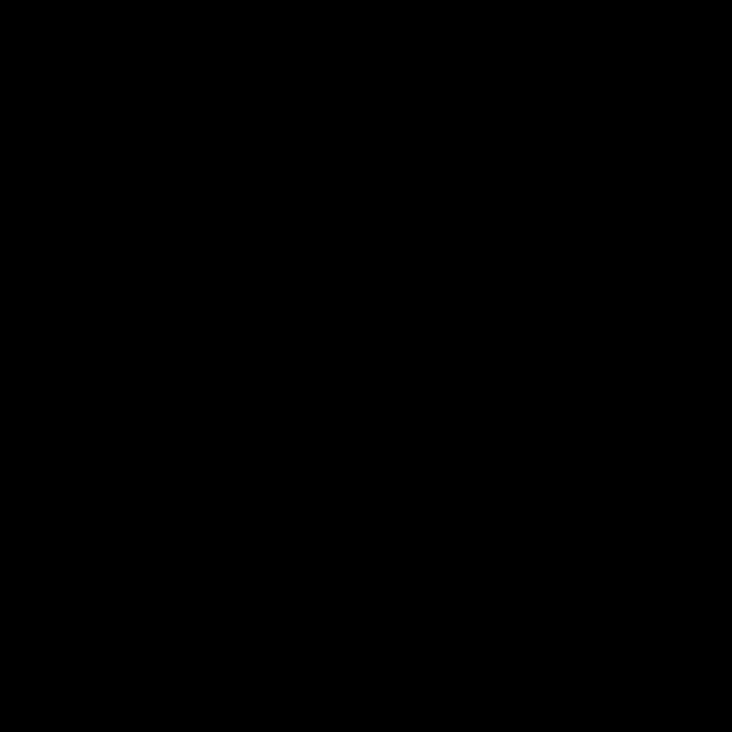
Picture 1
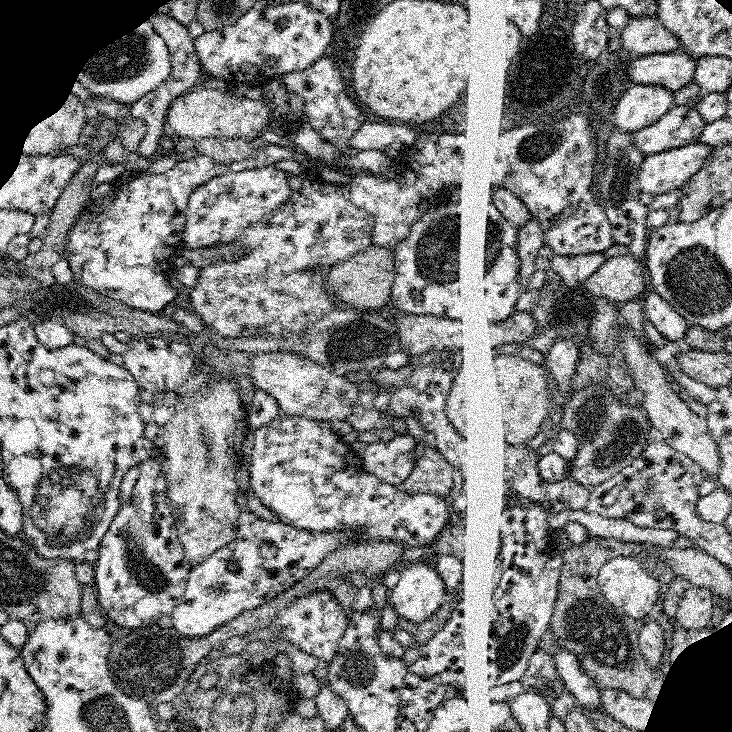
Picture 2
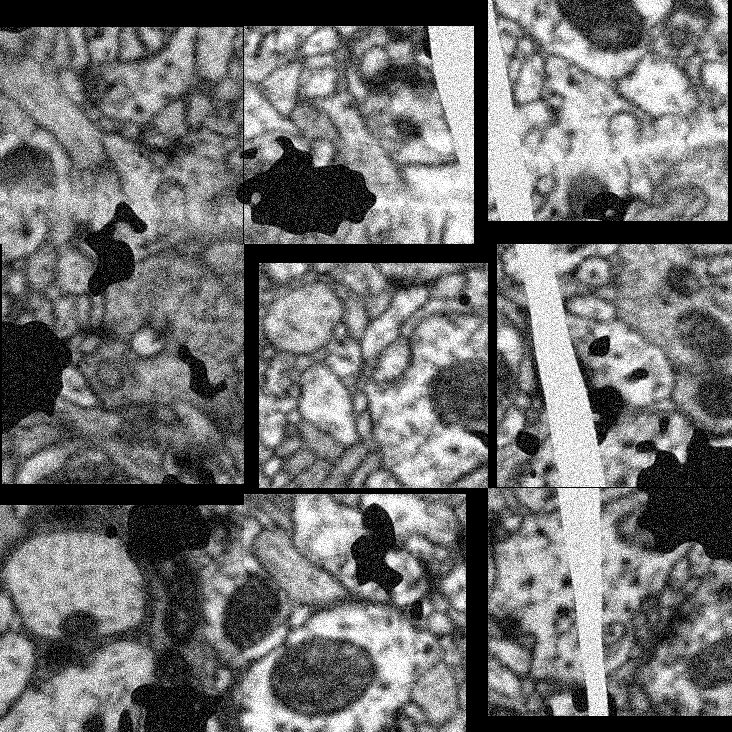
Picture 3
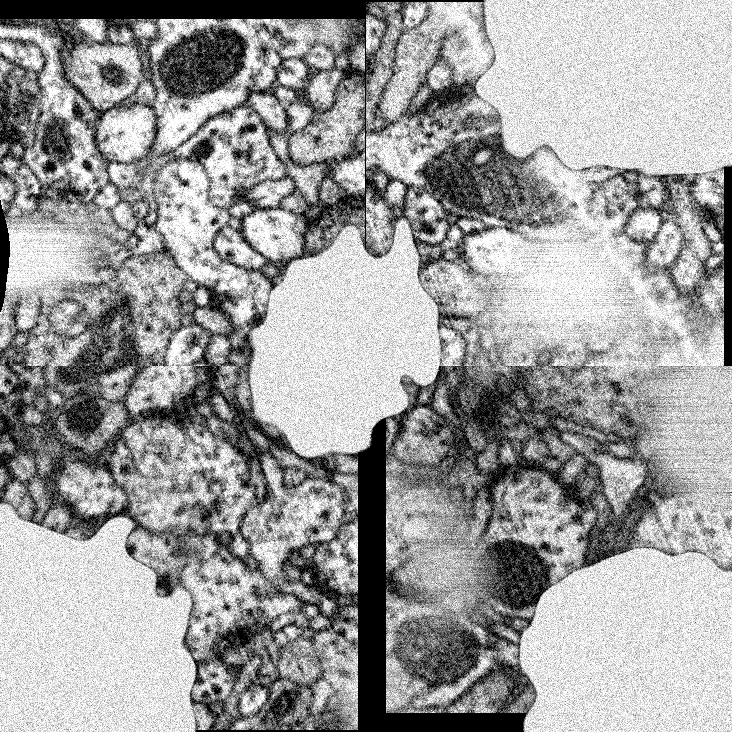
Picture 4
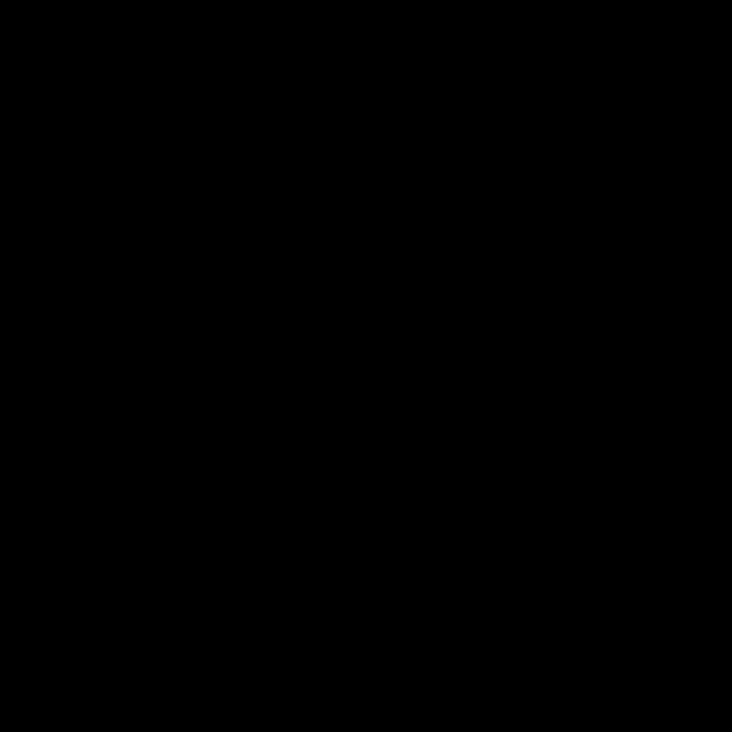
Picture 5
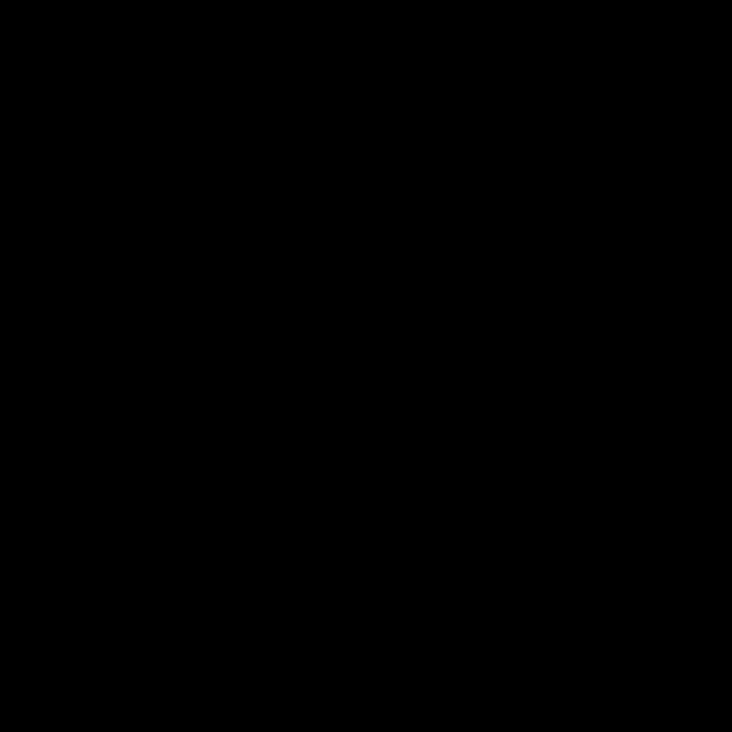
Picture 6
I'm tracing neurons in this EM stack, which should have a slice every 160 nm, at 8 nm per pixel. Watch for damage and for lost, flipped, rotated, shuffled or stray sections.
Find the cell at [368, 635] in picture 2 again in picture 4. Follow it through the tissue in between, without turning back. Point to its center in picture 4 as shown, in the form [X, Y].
[189, 223]

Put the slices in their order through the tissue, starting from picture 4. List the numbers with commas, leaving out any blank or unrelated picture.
4, 3, 2

